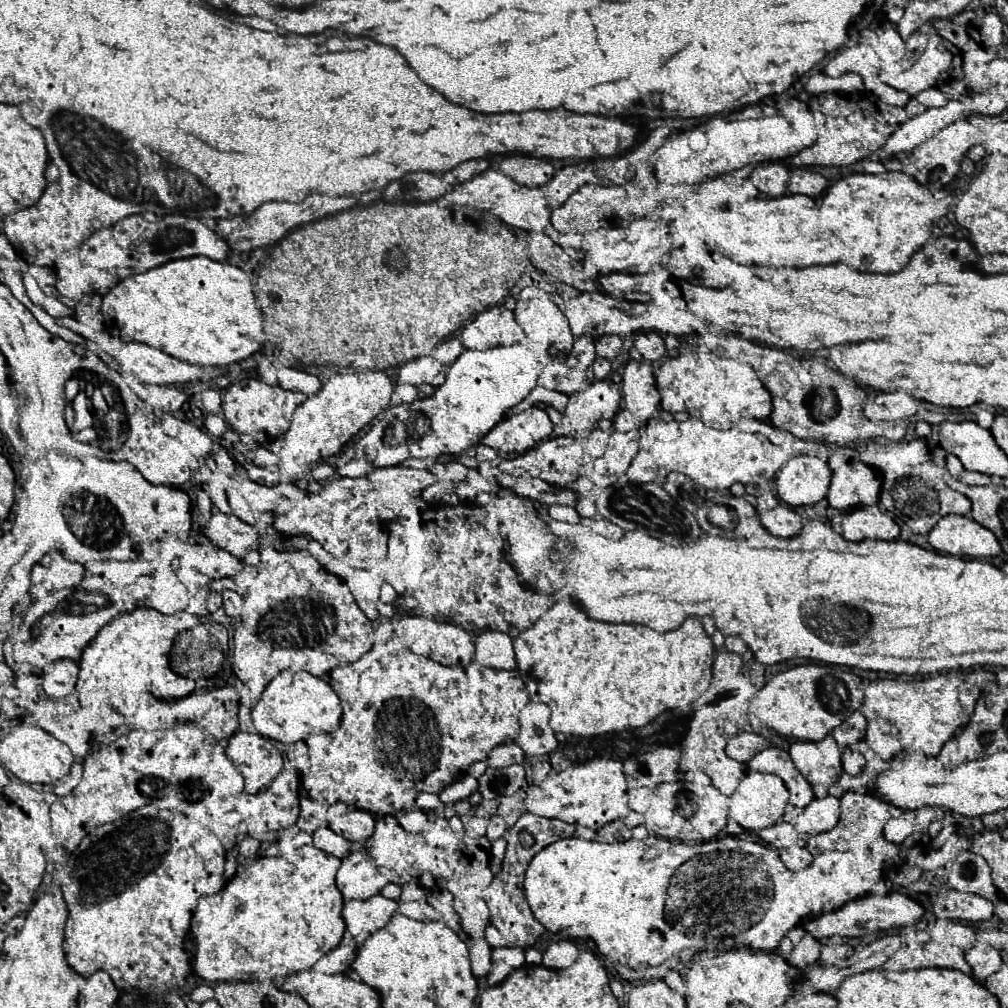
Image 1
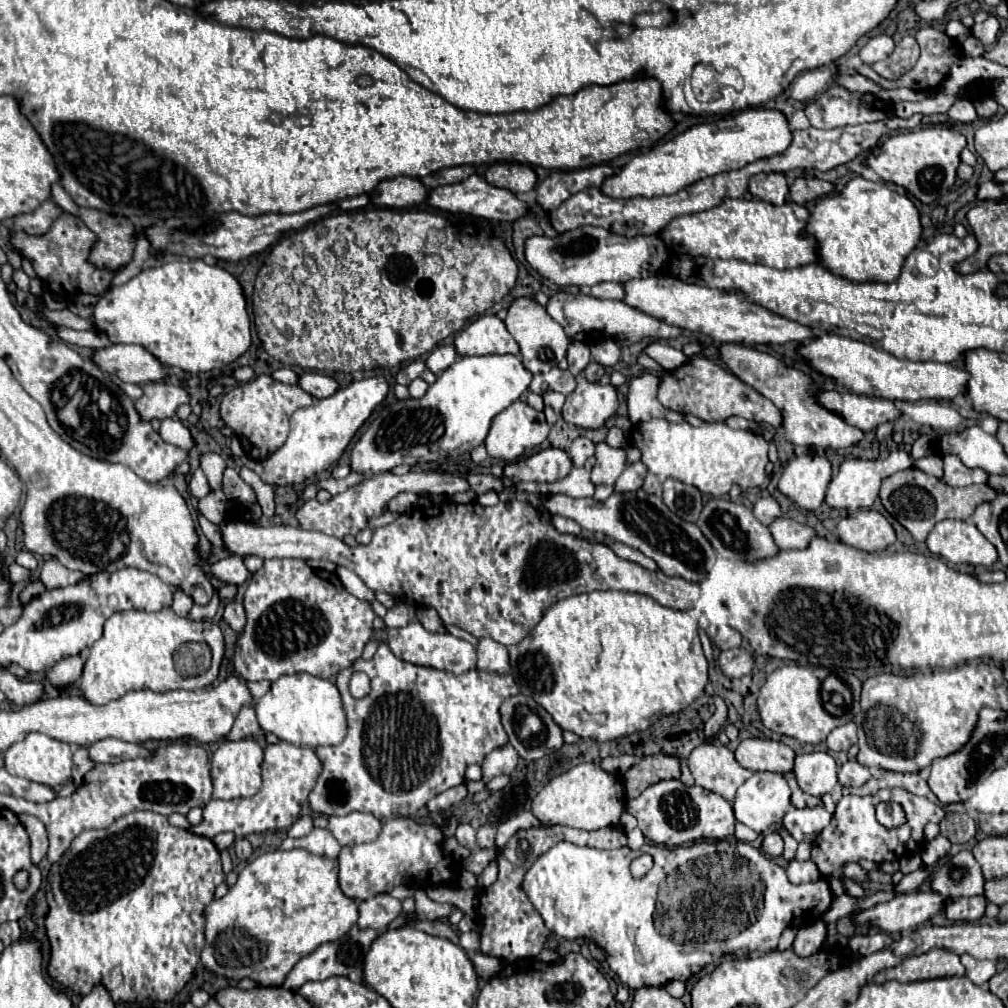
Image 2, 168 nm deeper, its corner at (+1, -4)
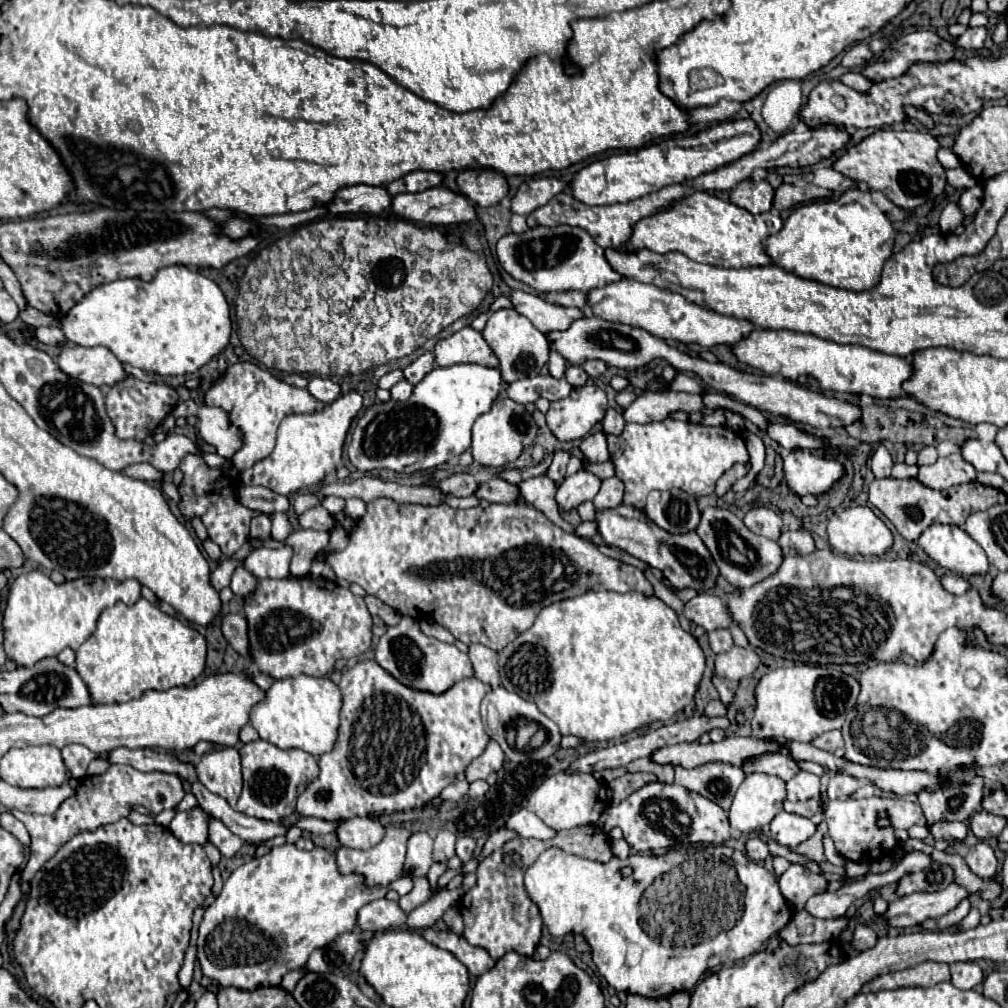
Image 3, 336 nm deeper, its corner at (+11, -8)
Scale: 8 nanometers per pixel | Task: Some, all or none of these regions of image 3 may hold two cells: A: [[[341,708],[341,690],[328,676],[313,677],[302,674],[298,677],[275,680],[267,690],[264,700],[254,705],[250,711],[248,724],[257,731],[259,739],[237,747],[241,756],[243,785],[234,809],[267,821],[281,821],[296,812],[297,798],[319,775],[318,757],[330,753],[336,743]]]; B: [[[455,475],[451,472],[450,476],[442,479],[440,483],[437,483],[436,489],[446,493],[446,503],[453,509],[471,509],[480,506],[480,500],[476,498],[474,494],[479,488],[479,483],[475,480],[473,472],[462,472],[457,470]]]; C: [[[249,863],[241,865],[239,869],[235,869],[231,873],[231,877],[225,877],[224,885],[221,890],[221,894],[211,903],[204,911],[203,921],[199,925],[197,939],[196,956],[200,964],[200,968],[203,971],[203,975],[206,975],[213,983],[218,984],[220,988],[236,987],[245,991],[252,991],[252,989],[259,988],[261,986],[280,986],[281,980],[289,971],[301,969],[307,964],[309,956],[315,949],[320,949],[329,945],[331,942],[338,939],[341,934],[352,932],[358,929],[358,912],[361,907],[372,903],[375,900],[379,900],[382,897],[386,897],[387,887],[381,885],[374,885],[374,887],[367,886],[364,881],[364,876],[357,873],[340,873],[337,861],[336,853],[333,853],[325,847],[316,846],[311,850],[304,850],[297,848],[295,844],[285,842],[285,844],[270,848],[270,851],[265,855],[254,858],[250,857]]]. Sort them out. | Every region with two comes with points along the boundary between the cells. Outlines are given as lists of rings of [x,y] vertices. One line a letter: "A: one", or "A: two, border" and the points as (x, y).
A: two, border (259, 738), (268, 740), (283, 749), (301, 748), (317, 758)
B: two, border (474, 494), (461, 497), (447, 495)
C: one

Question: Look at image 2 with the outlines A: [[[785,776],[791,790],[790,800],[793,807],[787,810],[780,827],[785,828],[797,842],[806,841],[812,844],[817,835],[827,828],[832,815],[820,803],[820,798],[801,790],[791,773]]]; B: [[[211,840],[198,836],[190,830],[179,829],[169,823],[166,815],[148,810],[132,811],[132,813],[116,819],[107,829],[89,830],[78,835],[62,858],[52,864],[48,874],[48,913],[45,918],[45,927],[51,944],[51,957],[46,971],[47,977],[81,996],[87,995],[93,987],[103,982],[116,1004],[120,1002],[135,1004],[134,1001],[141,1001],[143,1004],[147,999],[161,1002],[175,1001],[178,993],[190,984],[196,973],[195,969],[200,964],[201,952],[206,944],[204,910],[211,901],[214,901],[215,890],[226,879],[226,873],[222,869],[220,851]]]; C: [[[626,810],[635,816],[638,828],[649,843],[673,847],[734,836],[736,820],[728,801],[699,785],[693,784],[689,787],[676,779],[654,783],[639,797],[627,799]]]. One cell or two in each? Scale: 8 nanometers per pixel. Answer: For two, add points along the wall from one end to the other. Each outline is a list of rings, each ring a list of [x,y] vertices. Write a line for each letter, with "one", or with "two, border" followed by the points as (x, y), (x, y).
A: two, border (820, 803), (813, 806), (793, 807)
B: one
C: one

